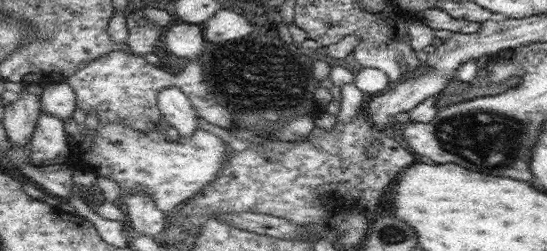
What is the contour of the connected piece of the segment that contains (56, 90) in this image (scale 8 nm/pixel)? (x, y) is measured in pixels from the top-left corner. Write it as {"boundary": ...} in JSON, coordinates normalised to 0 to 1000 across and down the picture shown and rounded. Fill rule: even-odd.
{"boundary":[[[122,323],[86,331],[79,339],[73,426],[77,450],[91,450],[119,482],[137,446],[139,371],[133,347],[122,335]]]}

